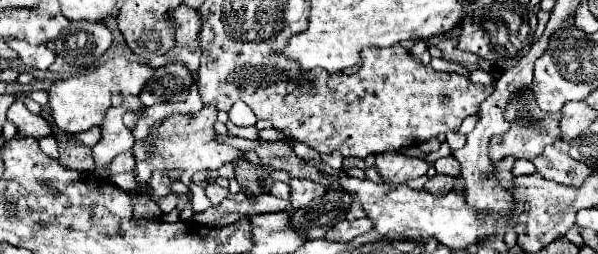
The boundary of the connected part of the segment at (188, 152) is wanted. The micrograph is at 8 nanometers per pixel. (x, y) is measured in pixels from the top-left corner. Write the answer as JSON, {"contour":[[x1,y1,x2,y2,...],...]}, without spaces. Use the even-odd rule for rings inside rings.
{"contour":[[211,102,211,104,205,104,197,114,175,114,163,120,161,124,155,124,151,134,145,140,135,142,133,146,133,154,137,160,135,176,141,182,147,182,153,170,161,170,163,174,167,174,169,170,181,168,185,172,181,180,189,184,191,176,199,170,217,170,227,162,245,158,245,152,217,142,217,132,213,128,215,122,217,122,217,106]]}

